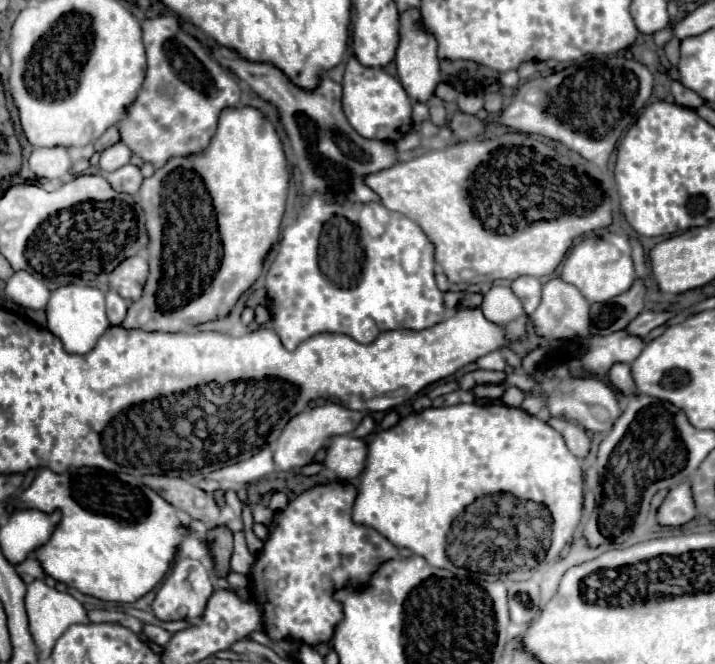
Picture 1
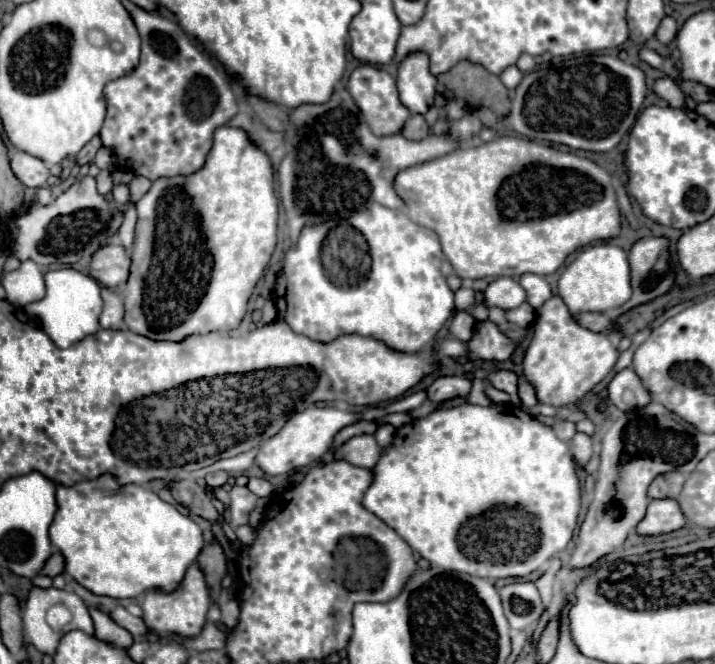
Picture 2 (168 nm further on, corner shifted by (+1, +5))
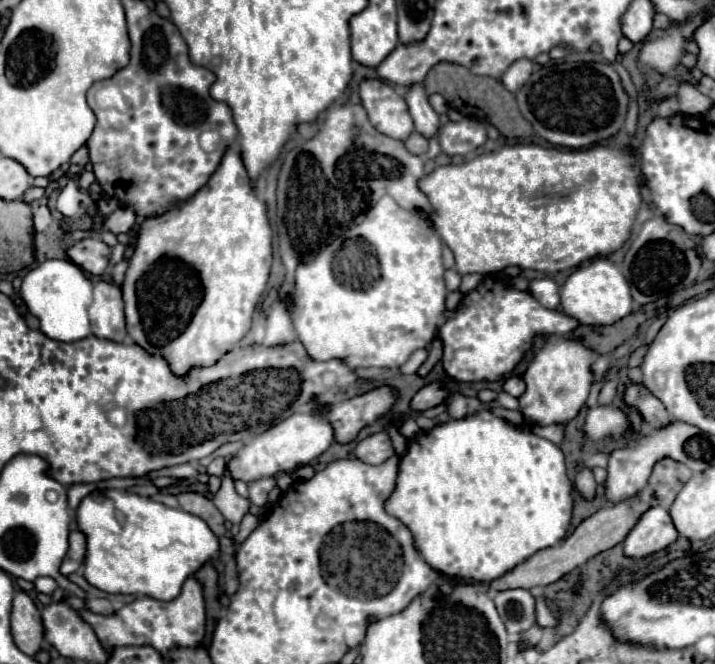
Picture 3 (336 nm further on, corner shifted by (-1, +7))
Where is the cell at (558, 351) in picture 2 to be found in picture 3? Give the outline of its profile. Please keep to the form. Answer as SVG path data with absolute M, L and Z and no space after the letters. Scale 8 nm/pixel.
M548 335L544 347L536 353L534 361L524 373L524 381L528 387L526 393L518 399L520 413L538 425L566 425L568 421L572 421L588 399L588 391L594 381L590 371L592 361L594 351L590 351L582 343L570 337Z

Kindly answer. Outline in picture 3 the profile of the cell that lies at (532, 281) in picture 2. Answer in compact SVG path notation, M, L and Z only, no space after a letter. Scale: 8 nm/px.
M532 279L530 281L530 293L546 309L558 309L560 307L560 287L552 279Z

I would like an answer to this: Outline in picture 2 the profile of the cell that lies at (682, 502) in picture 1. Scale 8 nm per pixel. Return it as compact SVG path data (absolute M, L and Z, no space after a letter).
M654 499L648 505L646 517L638 523L638 533L656 535L676 531L686 525L686 515L682 513L676 499Z

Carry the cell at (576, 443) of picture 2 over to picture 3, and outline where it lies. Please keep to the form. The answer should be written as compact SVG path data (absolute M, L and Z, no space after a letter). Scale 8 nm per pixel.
M582 469L582 471L576 475L574 487L576 487L576 491L578 491L586 501L592 501L592 499L596 497L596 481L594 481L590 469Z

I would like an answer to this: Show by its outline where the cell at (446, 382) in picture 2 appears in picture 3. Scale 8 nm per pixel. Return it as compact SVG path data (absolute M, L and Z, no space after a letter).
M430 383L430 385L422 387L422 389L412 397L410 409L412 409L414 413L422 413L422 411L426 411L426 409L430 409L430 407L440 405L440 403L446 399L446 395L448 395L448 391L442 389L440 383Z

